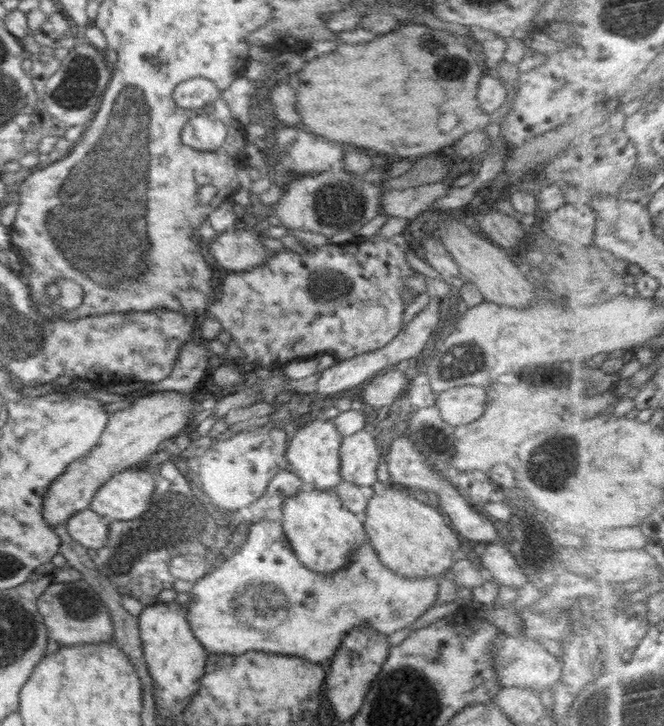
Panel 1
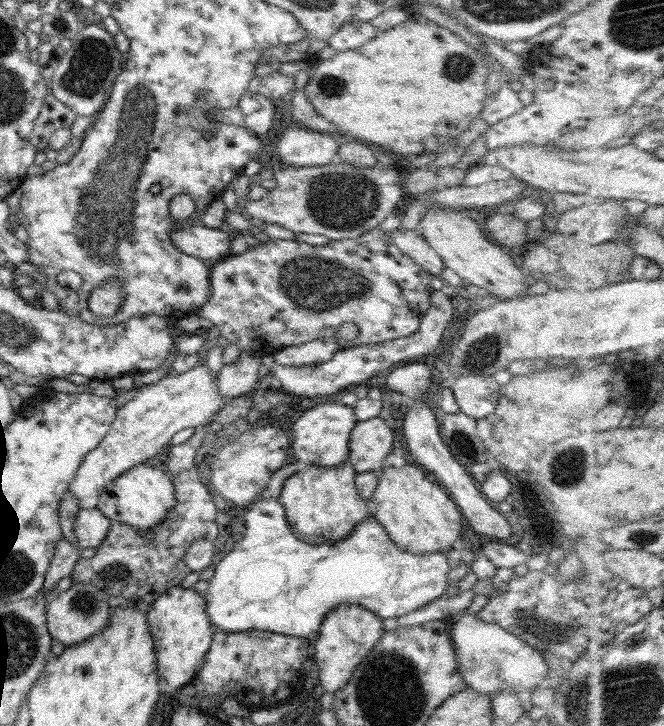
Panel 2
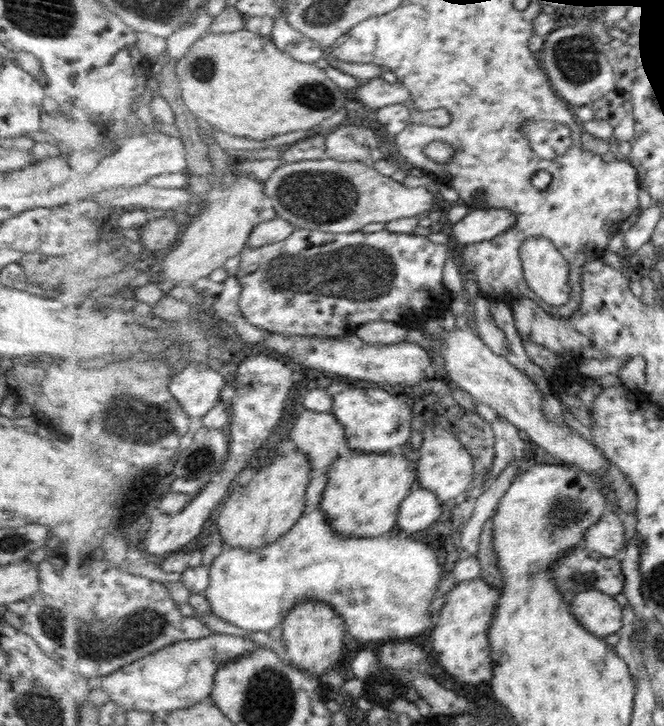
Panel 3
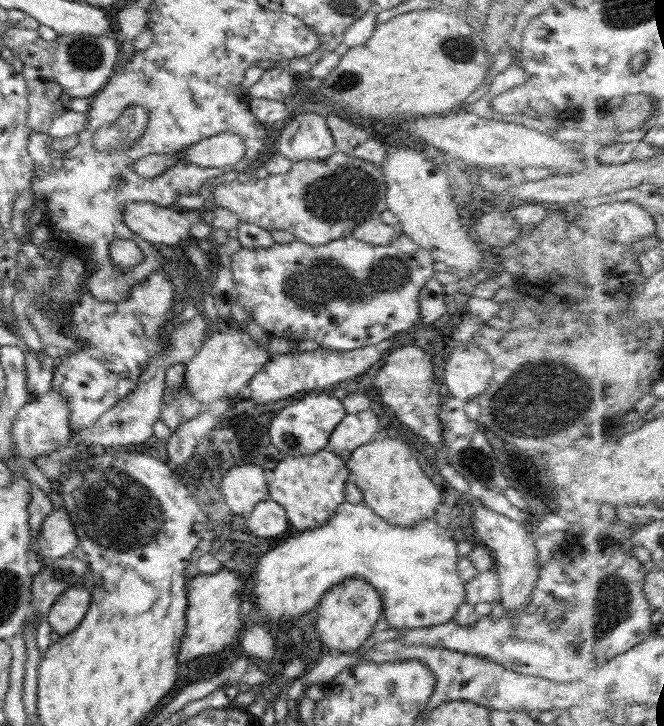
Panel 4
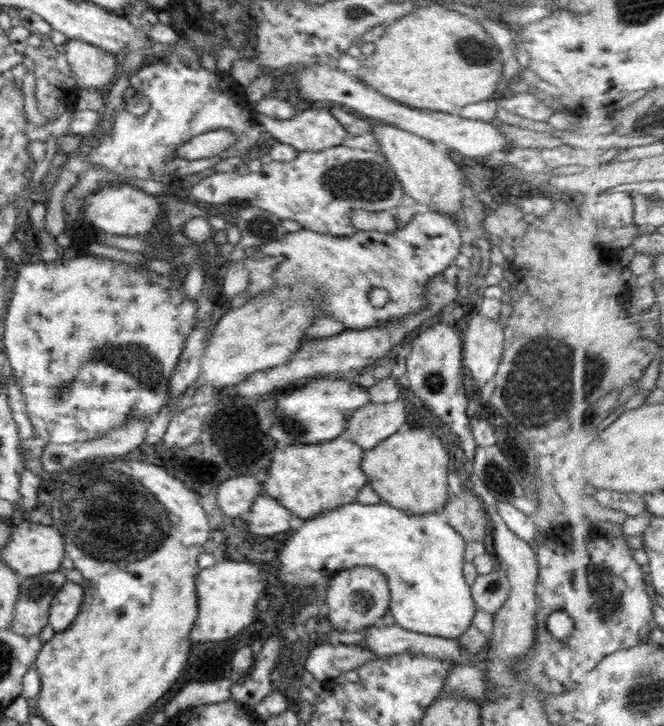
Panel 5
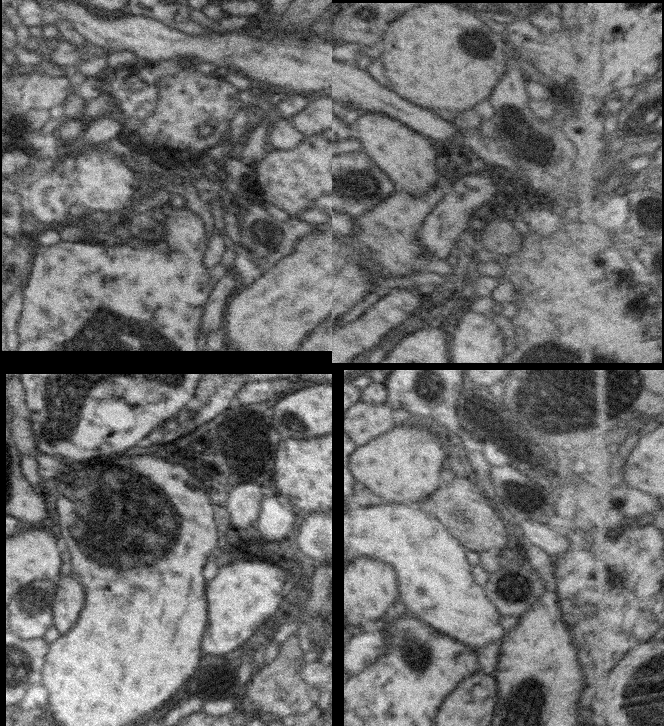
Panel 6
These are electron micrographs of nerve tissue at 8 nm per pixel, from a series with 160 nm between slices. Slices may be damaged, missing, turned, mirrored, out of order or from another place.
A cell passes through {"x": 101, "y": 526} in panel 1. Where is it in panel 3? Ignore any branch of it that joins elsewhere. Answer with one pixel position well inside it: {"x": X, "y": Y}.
{"x": 604, "y": 536}

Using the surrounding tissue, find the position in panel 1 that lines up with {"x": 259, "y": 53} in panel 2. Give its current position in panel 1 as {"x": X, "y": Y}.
{"x": 246, "y": 46}

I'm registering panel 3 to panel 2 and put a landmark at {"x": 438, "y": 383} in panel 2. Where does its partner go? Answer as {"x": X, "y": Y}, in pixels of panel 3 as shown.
{"x": 240, "y": 387}

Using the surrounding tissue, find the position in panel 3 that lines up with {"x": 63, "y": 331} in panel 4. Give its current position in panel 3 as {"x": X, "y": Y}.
{"x": 605, "y": 336}

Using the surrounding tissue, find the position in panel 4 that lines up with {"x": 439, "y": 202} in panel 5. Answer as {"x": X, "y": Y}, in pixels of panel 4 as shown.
{"x": 422, "y": 211}

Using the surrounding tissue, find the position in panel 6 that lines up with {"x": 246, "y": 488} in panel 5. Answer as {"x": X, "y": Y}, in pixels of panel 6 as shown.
{"x": 255, "y": 490}

